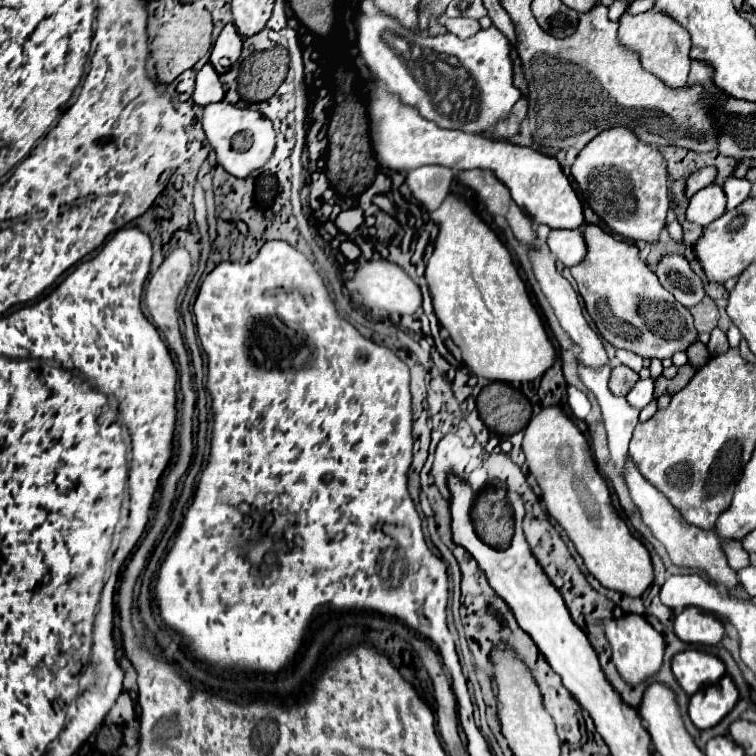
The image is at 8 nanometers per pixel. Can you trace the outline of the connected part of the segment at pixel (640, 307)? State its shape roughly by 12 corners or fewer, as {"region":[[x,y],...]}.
{"region":[[588,222],[570,272],[604,340],[664,360],[698,338],[636,244]]}

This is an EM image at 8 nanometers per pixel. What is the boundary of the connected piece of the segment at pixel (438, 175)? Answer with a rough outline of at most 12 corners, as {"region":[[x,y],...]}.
{"region":[[440,166],[410,170],[412,196],[434,212],[450,192],[454,172]]}

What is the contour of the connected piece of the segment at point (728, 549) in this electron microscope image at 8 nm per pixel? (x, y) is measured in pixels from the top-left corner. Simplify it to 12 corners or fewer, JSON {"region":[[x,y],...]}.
{"region":[[724,544],[728,564],[738,572],[750,564],[740,544]]}

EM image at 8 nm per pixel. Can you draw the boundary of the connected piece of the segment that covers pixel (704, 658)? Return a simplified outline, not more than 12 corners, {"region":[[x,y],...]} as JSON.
{"region":[[700,650],[672,658],[672,672],[688,696],[726,674],[722,660]]}

